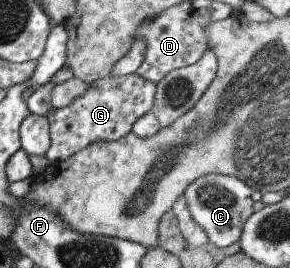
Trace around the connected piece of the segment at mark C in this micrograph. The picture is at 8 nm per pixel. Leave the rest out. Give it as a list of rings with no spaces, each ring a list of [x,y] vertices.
[[[210,174],[203,175],[190,183],[185,189],[184,196],[191,216],[205,231],[209,242],[218,247],[227,248],[240,241],[245,222],[254,213],[254,201],[251,198],[253,192],[252,187],[240,178],[222,174]]]

